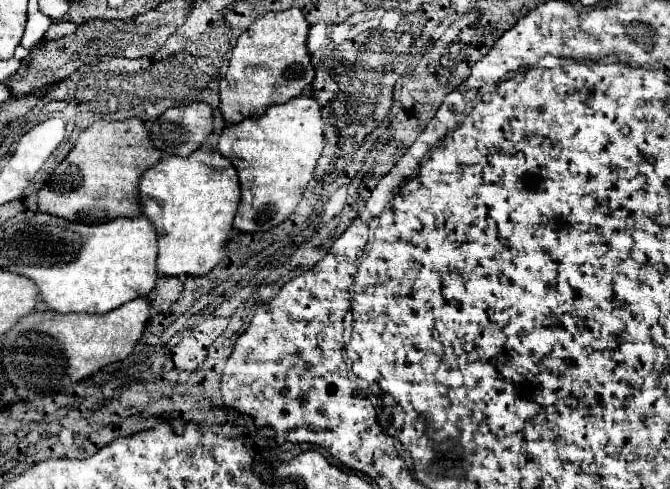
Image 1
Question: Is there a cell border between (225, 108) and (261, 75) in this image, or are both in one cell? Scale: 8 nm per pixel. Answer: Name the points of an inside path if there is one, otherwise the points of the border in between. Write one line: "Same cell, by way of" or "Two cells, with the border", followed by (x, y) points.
Same cell, by way of (255, 90)

